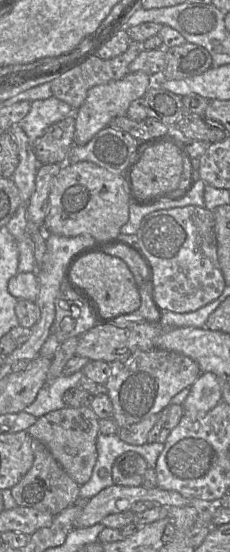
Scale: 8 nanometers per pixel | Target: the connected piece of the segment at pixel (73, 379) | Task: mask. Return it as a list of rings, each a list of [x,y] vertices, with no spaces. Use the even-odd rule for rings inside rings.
[[[78,371],[70,376],[61,375],[53,381],[46,381],[34,402],[28,405],[24,411],[39,418],[51,411],[66,407],[63,402],[64,393],[71,388],[78,387],[83,376],[82,371]]]

